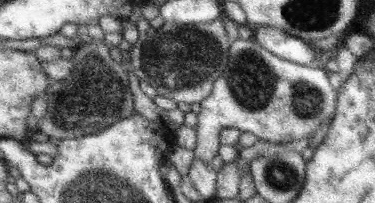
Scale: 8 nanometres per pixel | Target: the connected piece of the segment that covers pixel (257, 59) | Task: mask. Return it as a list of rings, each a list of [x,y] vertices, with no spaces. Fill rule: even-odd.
[[[238,36],[230,43],[222,74],[214,80],[211,93],[198,106],[193,156],[209,162],[216,154],[222,128],[250,132],[258,141],[269,143],[309,139],[323,123],[330,122],[335,113],[336,96],[322,64],[315,69],[282,60],[253,38]]]

